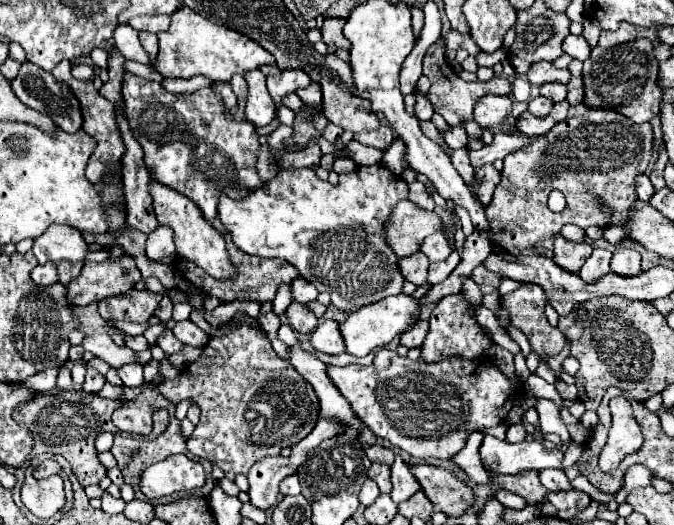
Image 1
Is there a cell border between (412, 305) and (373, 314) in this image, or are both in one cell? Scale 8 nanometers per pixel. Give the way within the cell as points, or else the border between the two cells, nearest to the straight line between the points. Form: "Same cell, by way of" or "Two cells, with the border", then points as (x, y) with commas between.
Same cell, by way of (392, 311)

